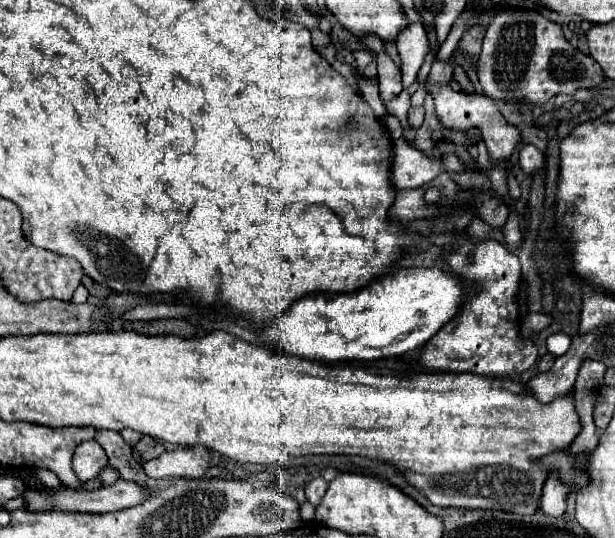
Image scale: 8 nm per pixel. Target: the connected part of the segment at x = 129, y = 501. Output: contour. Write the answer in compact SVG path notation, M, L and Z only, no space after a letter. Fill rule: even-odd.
M117 480L111 486L103 486L93 492L81 492L81 490L63 490L63 492L25 492L25 500L29 500L29 510L67 510L67 512L115 512L125 510L131 506L139 506L143 500L149 500L153 496L151 490L141 486L139 482L131 480Z

